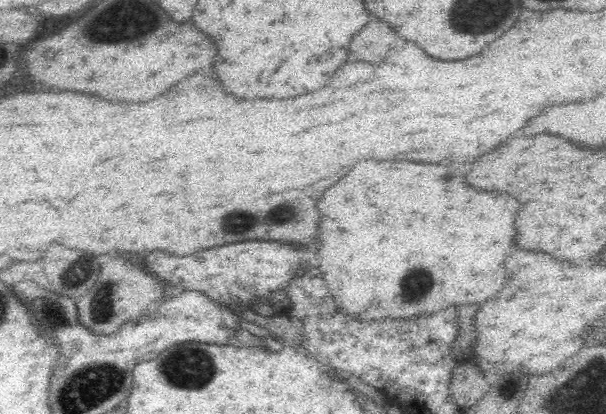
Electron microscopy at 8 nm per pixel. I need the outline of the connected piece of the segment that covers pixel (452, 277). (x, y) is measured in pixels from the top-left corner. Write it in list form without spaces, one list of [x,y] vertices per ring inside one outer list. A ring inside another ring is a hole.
[[[360,160],[348,176],[344,176],[338,184],[328,188],[328,192],[318,202],[318,210],[322,214],[320,218],[320,238],[322,248],[318,252],[320,258],[320,270],[324,274],[324,280],[328,284],[329,292],[332,292],[336,308],[340,306],[342,312],[354,316],[358,320],[380,320],[380,318],[406,318],[414,314],[434,314],[446,306],[454,304],[474,304],[484,302],[488,298],[494,298],[510,278],[504,262],[514,246],[514,234],[516,234],[516,212],[520,204],[516,198],[512,198],[506,192],[486,192],[476,190],[466,184],[466,178],[460,174],[460,170],[444,164],[422,164],[422,162],[392,162],[392,160]],[[456,184],[454,194],[446,194],[444,190],[452,190],[450,186]]]

